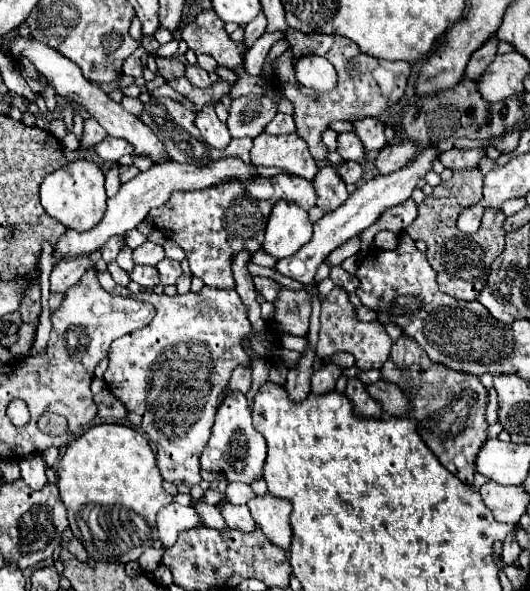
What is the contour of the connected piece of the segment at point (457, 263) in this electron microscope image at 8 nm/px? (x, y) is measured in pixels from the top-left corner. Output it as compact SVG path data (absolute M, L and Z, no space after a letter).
M477 167L471 171L455 171L453 177L433 189L429 197L419 205L415 221L405 229L413 239L423 239L427 243L427 261L437 273L437 285L443 293L461 299L473 301L477 299L477 291L485 287L485 279L489 277L491 263L499 257L505 245L505 233L501 223L505 215L499 209L489 209L483 215L481 227L477 233L467 235L457 229L457 217L461 209L477 205L481 199L483 175Z

